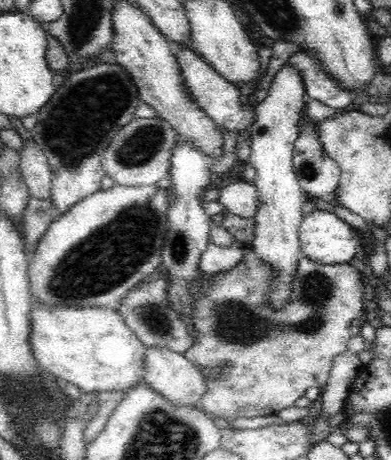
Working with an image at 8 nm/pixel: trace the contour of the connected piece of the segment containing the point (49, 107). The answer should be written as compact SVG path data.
M95 63L71 74L61 86L56 88L51 100L48 100L47 104L37 112L37 122L31 135L33 141L43 149L51 166L50 200L59 214L66 213L70 206L100 190L101 181L105 176L102 169L105 149L113 140L115 133L133 120L139 102L138 88L135 87L135 83L131 81L131 77L127 75L123 67L118 63Z

